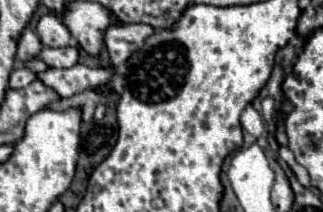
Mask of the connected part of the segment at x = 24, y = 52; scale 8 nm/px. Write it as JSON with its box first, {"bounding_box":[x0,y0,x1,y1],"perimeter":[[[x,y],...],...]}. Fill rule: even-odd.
{"bounding_box":[16,27,42,61],"perimeter":[[[26,27],[18,39],[18,51],[16,51],[16,61],[28,61],[28,59],[34,59],[38,57],[38,51],[40,51],[42,43],[38,39],[38,35]]]}

